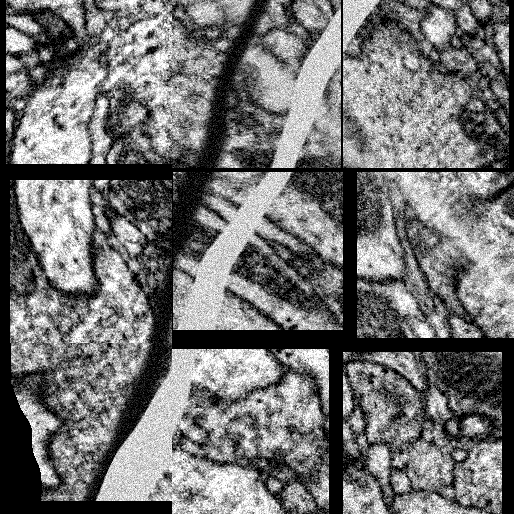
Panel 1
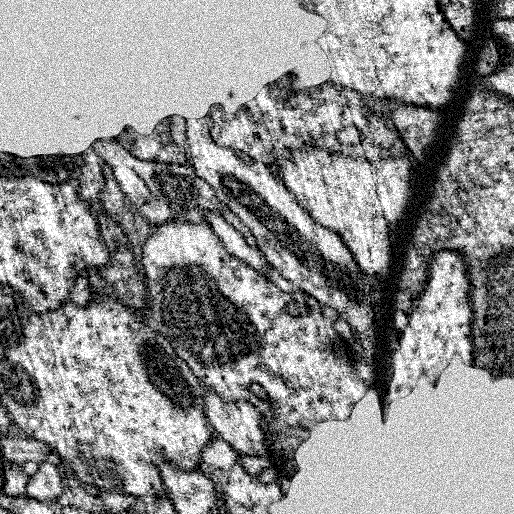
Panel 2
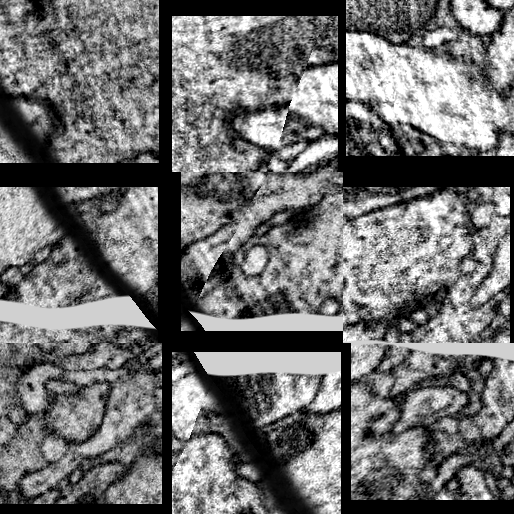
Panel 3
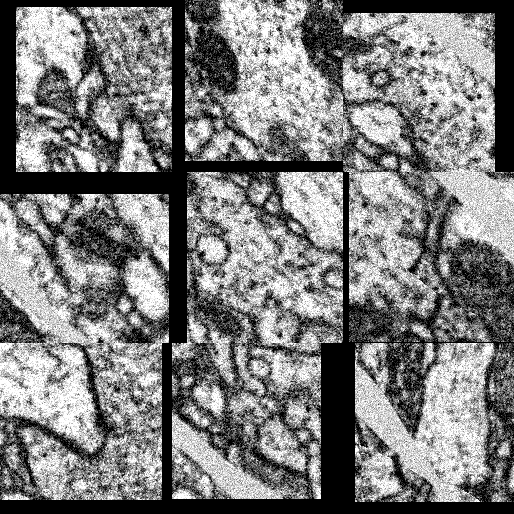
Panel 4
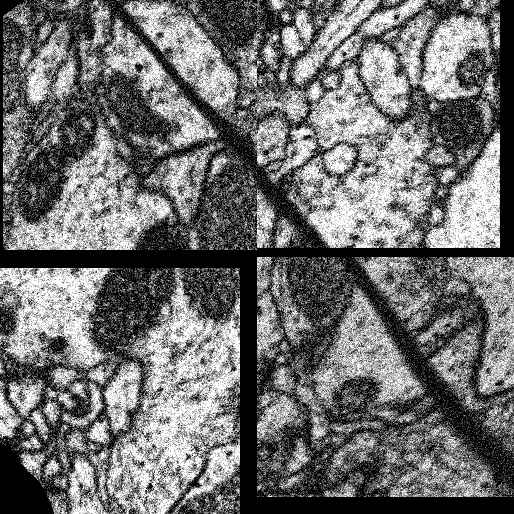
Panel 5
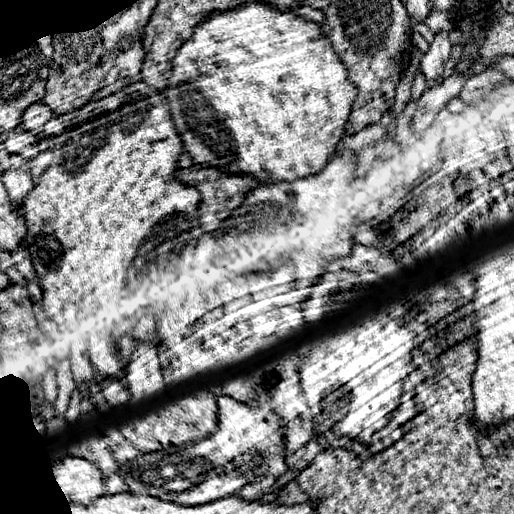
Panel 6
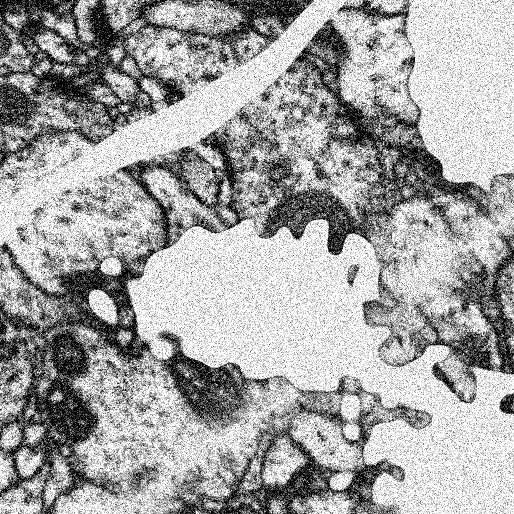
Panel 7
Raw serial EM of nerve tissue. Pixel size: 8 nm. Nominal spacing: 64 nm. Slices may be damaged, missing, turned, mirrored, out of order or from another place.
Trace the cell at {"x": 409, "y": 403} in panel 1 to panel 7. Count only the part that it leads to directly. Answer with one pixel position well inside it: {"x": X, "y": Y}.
{"x": 202, "y": 180}

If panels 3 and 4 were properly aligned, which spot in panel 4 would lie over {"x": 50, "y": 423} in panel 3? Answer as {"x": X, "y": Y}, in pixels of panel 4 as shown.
{"x": 269, "y": 407}

